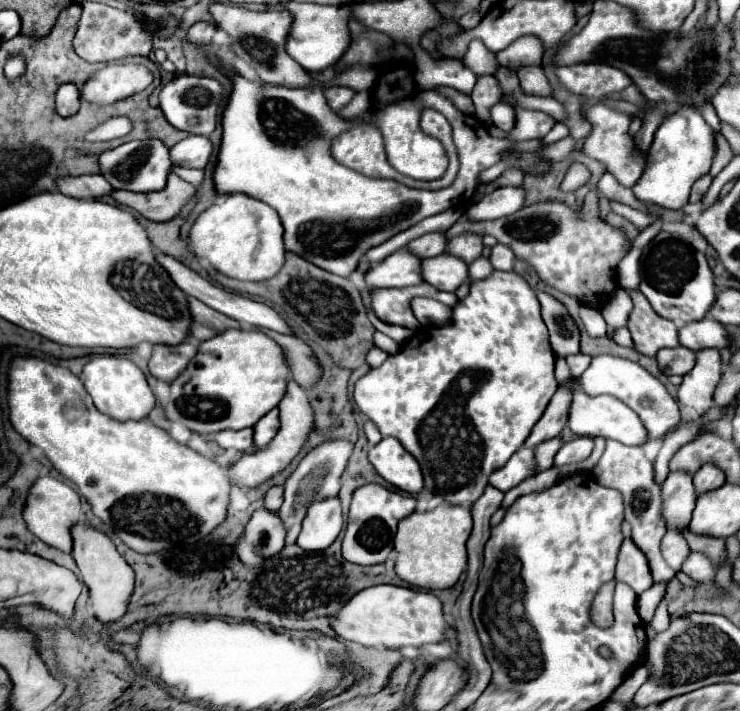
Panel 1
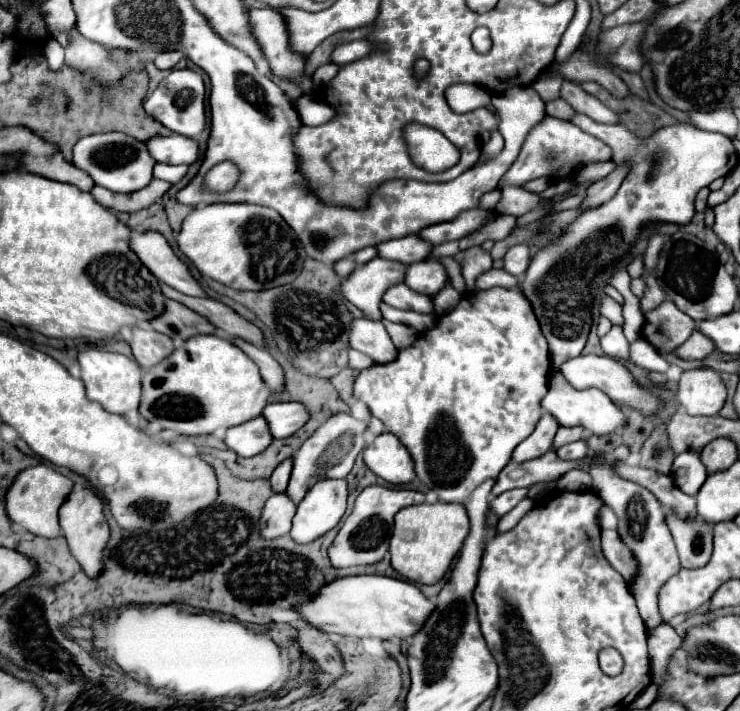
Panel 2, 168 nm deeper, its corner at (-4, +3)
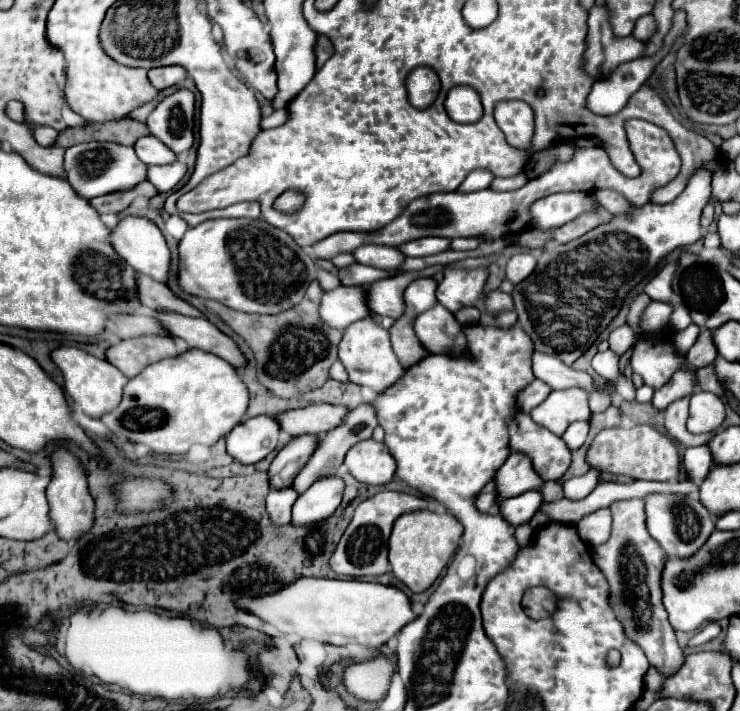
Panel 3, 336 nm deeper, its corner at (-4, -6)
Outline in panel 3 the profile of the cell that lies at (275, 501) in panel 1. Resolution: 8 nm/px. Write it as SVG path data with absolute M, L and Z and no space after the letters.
M298 435L292 437L272 459L268 467L270 485L276 489L290 487L294 477L300 473L300 469L308 463L310 455L318 447L320 437L316 435Z

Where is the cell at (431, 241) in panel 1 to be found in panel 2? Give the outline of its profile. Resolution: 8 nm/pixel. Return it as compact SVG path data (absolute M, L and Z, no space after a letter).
M410 234L404 238L382 242L376 248L378 248L378 256L382 256L382 258L398 260L402 264L412 264L412 262L420 262L420 260L428 258L434 246L428 242L422 242L422 238L418 234Z

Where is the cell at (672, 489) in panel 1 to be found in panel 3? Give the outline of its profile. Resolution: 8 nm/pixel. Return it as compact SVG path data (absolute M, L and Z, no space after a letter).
M698 445L698 447L688 447L684 453L684 469L690 475L690 479L702 479L708 475L712 469L712 453L708 445Z

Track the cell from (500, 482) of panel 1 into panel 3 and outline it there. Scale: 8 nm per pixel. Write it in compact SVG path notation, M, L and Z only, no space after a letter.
M486 483L480 491L480 495L476 497L476 509L480 513L492 513L494 509L494 499L496 499L496 489L494 489L494 483Z

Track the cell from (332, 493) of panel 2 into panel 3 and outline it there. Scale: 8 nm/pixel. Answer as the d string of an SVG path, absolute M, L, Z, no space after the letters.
M328 475L324 479L318 479L316 483L312 483L312 487L308 487L308 491L304 491L296 499L292 507L292 523L310 525L324 521L340 505L342 493L344 481L340 477Z

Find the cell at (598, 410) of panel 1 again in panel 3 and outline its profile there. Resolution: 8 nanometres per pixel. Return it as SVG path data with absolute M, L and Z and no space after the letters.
M580 387L550 391L550 395L532 409L532 419L554 435L562 435L570 423L588 421L590 417L588 393Z

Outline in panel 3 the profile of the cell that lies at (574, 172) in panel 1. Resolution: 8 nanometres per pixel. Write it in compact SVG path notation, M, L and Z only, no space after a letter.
M522 172L514 177L495 177L490 184L491 188L497 191L514 191L527 183L526 173Z

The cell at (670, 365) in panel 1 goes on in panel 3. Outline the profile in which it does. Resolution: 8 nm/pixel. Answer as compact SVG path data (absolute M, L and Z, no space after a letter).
M702 329L696 343L692 345L692 349L688 351L686 357L694 367L706 367L706 365L714 363L714 359L718 357L718 351L716 351L714 339L712 339L712 331Z

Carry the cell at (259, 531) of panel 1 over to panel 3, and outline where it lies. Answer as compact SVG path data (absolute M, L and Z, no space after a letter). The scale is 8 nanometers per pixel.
M294 487L272 489L266 497L266 509L270 519L276 525L286 525L292 519L292 505L298 499L298 491Z

